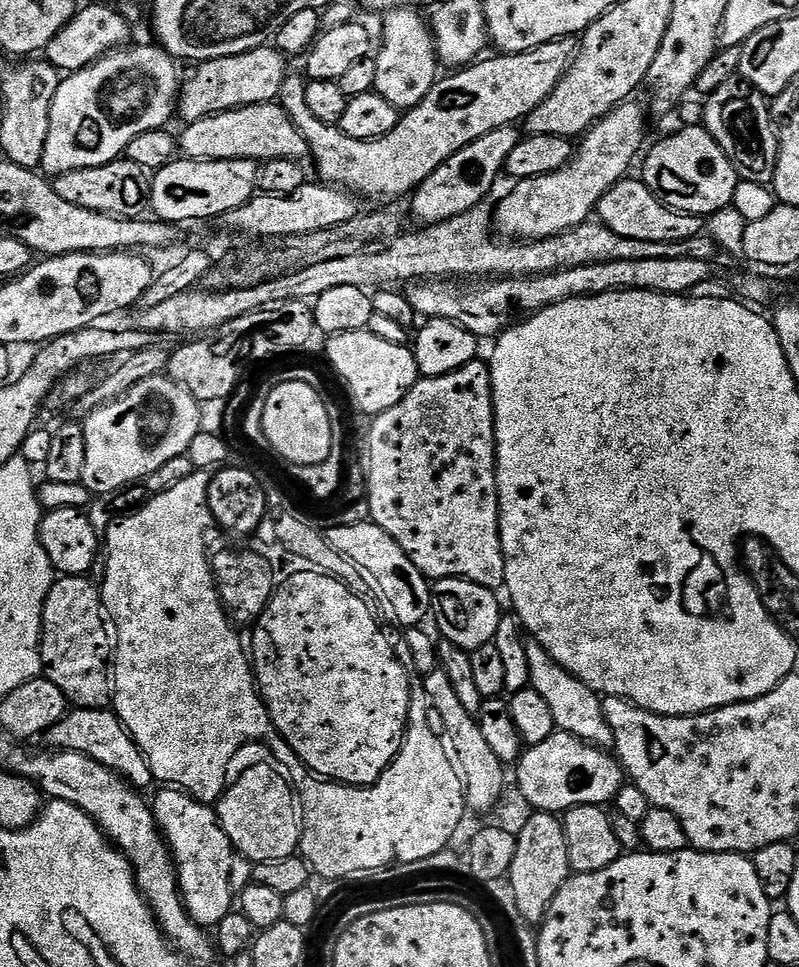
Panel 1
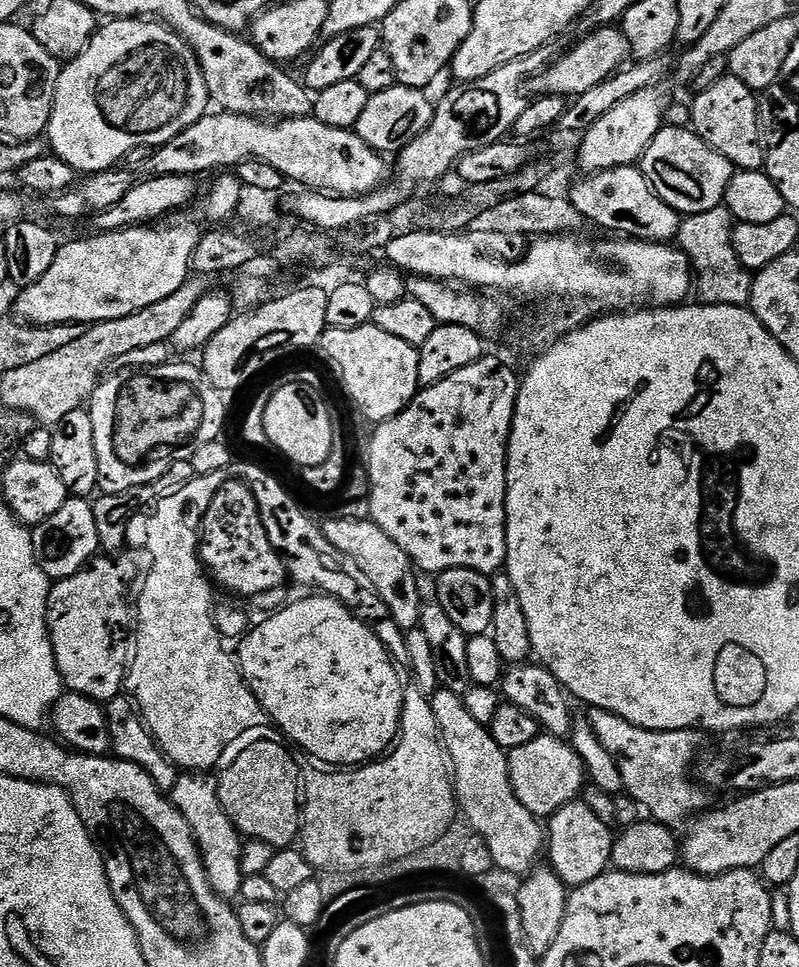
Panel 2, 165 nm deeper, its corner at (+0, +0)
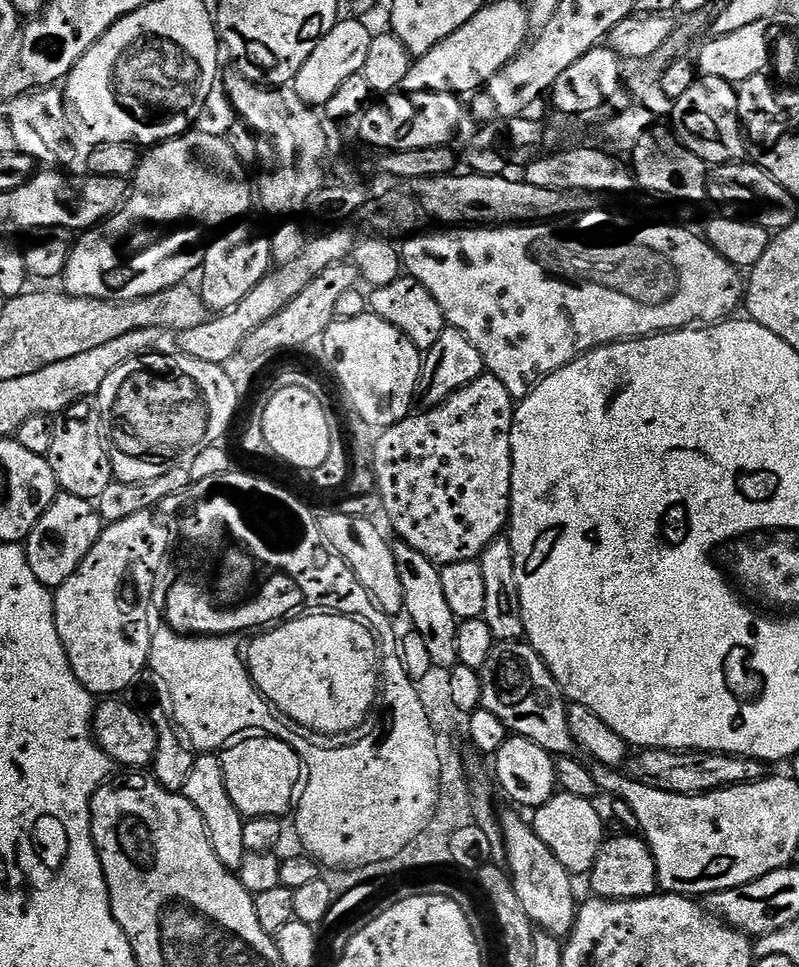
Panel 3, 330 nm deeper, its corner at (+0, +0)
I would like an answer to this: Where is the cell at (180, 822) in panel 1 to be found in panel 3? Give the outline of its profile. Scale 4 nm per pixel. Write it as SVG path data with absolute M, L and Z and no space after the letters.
M200 754L196 756L190 775L186 777L183 796L202 814L202 822L206 826L206 834L210 838L210 846L214 846L214 854L218 854L218 862L232 872L239 873L246 855L246 845L242 839L242 826L246 817L240 813L238 806L230 802L230 794L226 794L226 782L222 774L222 762L219 755Z

